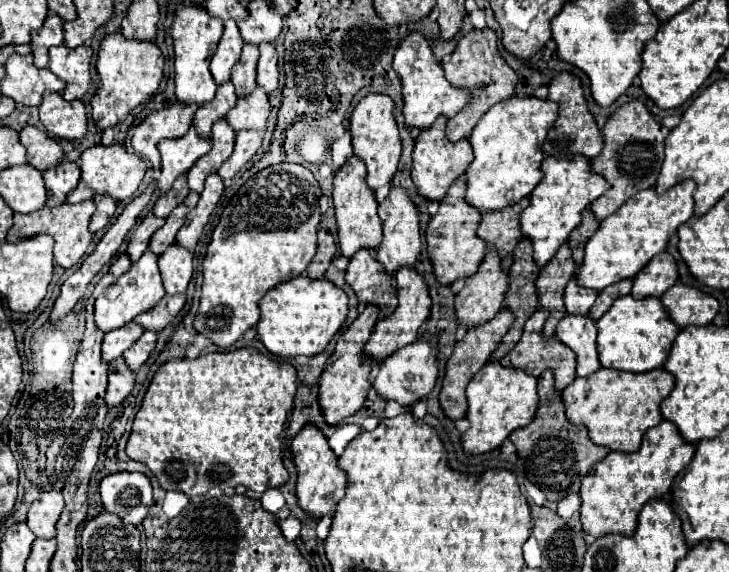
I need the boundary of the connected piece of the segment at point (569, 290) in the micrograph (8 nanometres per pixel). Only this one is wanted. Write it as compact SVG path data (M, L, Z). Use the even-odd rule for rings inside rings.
M572 279L564 291L564 307L568 315L586 315L588 309L594 305L598 291L578 287L576 279Z

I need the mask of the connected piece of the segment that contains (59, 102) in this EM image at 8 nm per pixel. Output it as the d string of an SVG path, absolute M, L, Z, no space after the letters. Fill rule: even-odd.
M44 93L40 121L50 135L60 139L80 139L88 129L88 117L82 101L64 101L60 93Z

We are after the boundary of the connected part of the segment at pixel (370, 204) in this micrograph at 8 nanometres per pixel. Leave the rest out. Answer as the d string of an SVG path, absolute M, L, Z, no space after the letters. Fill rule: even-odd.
M348 157L346 165L336 173L334 191L332 191L334 207L336 207L336 227L338 227L338 247L342 257L352 257L358 249L376 249L382 241L382 221L376 213L374 191L366 185L366 167L358 157Z

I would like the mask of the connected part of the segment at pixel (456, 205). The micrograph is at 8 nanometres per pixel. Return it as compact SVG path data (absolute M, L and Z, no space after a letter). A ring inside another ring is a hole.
M462 179L454 181L454 185L440 201L438 213L430 219L426 229L428 257L432 261L434 275L442 285L452 285L456 279L466 279L472 273L476 273L488 249L486 243L476 235L476 229L480 225L480 213L464 201L464 189L466 189L466 183Z

